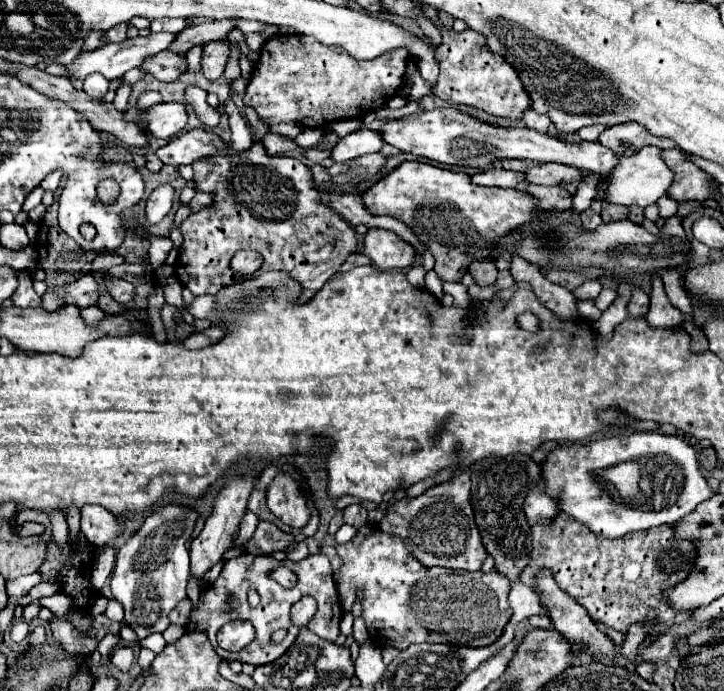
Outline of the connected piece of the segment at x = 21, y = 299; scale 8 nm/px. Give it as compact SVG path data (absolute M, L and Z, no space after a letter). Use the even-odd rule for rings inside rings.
M21 269L17 273L19 287L15 289L15 293L13 293L11 299L13 299L13 303L17 307L43 307L43 299L33 291L33 279L27 273L29 273L27 269Z

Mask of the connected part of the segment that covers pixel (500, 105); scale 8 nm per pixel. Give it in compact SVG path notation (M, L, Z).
M419 3L419 9L423 17L427 17L441 31L441 45L435 51L435 55L439 57L441 73L433 93L439 99L445 99L451 103L473 105L493 115L521 119L523 111L529 109L529 99L527 99L527 91L523 91L523 85L519 83L519 77L515 75L515 69L501 55L491 53L487 43L483 41L483 37L479 37L477 31L465 29L457 33L453 29L447 29L441 23L439 11L435 7Z

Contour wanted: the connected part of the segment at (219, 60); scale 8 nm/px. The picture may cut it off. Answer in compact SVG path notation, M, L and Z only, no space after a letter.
M207 43L203 47L203 59L201 59L201 71L209 81L215 81L225 71L225 61L229 57L229 47L223 43Z

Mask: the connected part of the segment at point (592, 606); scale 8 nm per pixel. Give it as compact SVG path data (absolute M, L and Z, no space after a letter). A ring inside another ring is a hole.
M559 513L549 525L533 525L531 527L531 535L533 535L533 551L531 551L531 561L529 565L523 569L523 573L519 575L519 581L523 581L525 585L529 585L535 593L537 591L537 573L547 569L551 571L555 583L569 595L573 597L577 603L581 603L595 621L603 623L609 629L615 631L627 631L633 623L639 621L647 621L647 619L658 620L659 626L653 626L653 634L646 637L637 650L643 652L650 647L655 640L658 640L663 633L670 627L675 625L675 617L679 613L671 611L671 607L667 607L667 601L659 595L659 591L663 587L671 587L679 581L685 579L685 575L689 575L691 565L695 561L695 553L691 549L691 545L687 541L675 541L673 539L673 529L671 527L653 527L653 529L645 529L645 531L637 531L631 535L625 535L623 539L599 539L591 529L583 527L579 521Z

